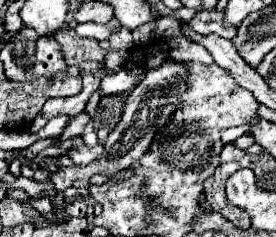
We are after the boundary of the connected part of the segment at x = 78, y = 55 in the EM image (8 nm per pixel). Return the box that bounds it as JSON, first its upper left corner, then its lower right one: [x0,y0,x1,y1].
[54,27,106,67]

